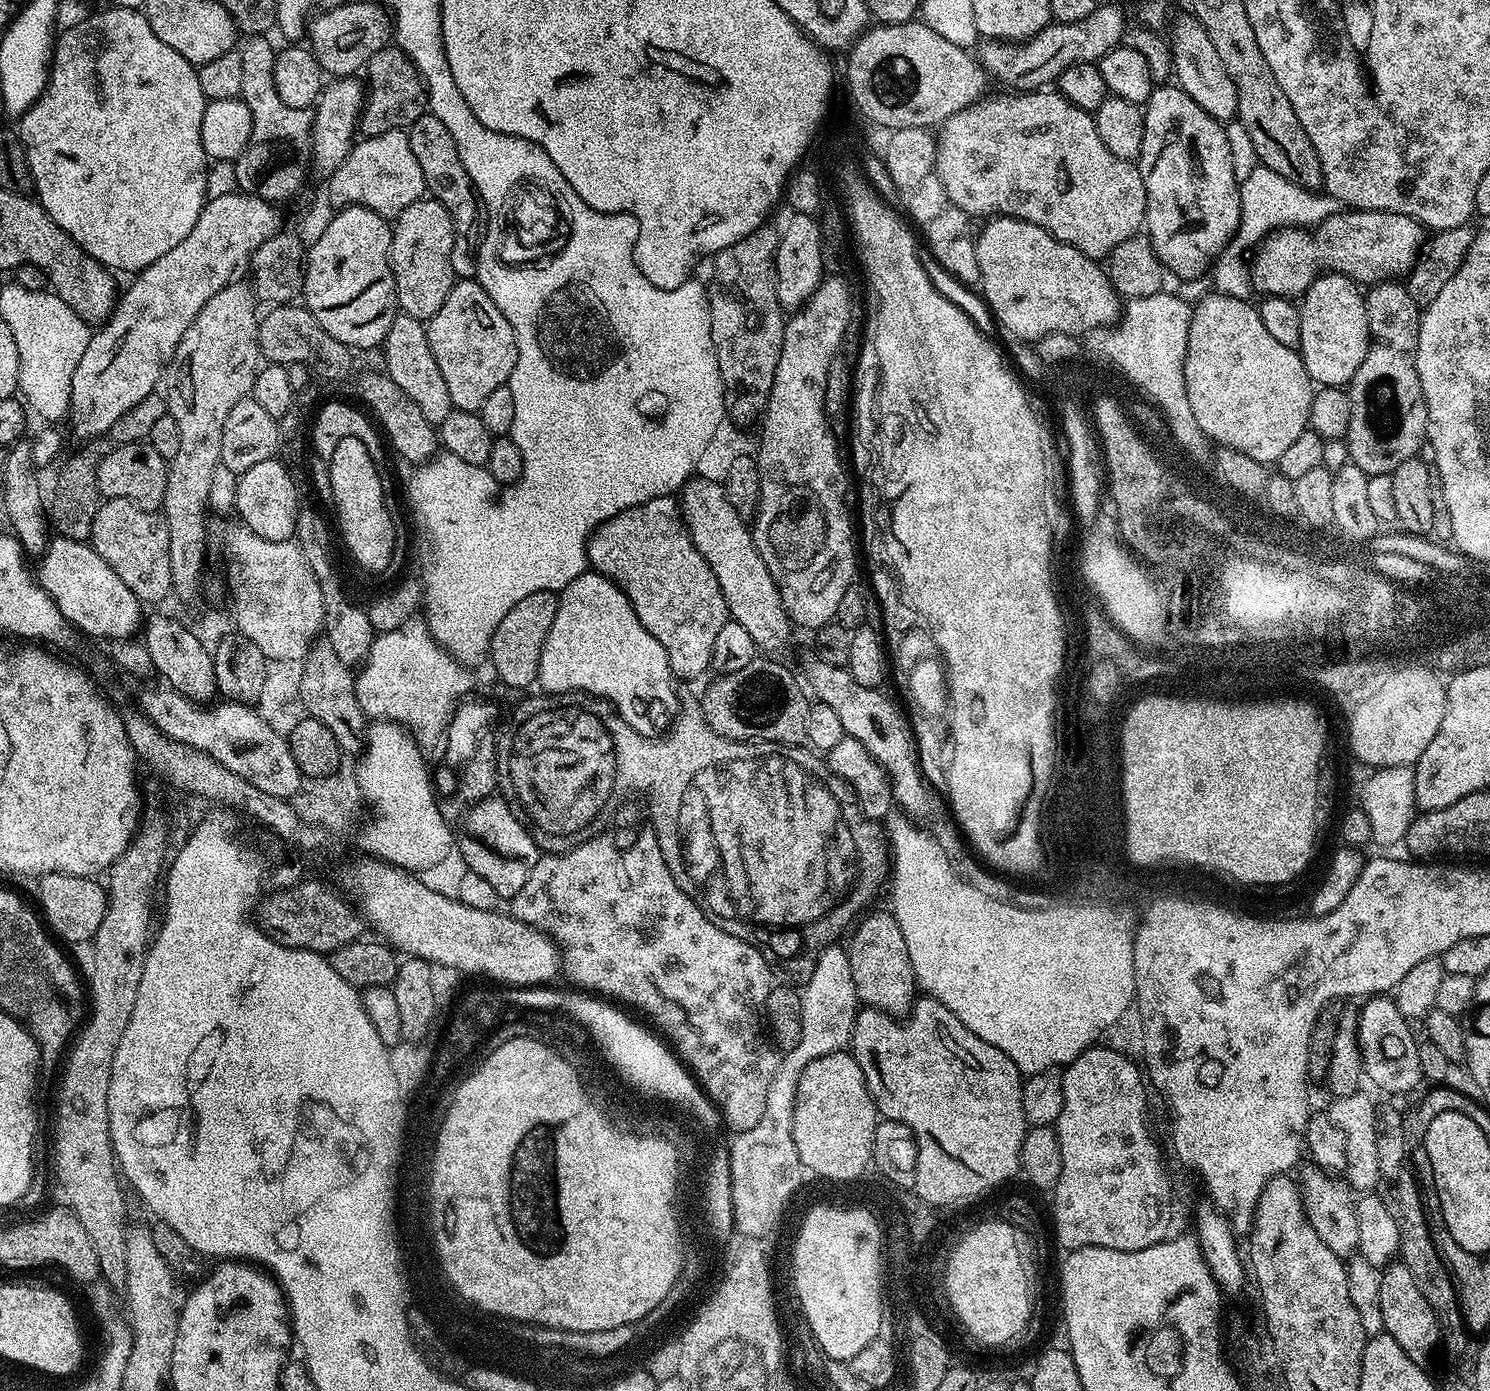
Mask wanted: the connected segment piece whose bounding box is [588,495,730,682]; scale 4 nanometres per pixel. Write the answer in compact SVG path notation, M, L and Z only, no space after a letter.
M675 495L650 498L650 502L639 504L630 510L619 512L617 516L610 518L605 524L599 524L595 532L592 533L591 538L588 539L588 563L595 571L599 572L601 576L604 576L608 580L613 580L626 594L626 598L632 603L634 614L638 614L638 622L642 622L642 626L646 626L646 630L650 630L650 634L654 634L654 638L658 638L662 650L666 650L668 664L672 668L673 677L679 678L684 682L692 682L695 681L695 676L700 676L704 671L709 671L709 669L712 668L714 642L718 638L722 626L727 624L730 619L728 607L726 606L726 598L722 598L722 586L718 586L718 578L714 578L714 570L710 570L706 558L702 558L702 554L698 554L698 546L694 546L694 542L690 538L688 528L684 524L684 517Z

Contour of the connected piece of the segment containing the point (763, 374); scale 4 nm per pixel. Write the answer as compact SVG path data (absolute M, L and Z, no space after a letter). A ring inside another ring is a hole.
M762 226L746 238L726 246L714 257L716 269L712 272L712 285L707 285L710 310L710 338L714 342L714 354L718 358L718 370L724 387L724 409L727 419L737 426L747 426L761 419L768 407L768 395L774 386L774 374L778 358L782 354L785 309L778 302L776 289L776 247L780 241L777 229Z

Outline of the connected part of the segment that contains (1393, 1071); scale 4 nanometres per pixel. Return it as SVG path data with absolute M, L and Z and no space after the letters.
M1377 994L1363 1001L1356 1022L1356 1033L1362 1054L1362 1066L1367 1083L1381 1088L1384 1094L1404 1092L1422 1082L1418 1066L1418 1040L1412 1037L1409 1021L1396 1008L1395 999Z

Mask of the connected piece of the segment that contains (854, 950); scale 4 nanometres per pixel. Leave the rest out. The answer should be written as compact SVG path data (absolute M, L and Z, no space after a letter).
M891 911L871 912L859 921L860 925L855 925L856 933L854 928L852 941L846 944L854 990L861 1005L876 1008L887 1016L903 1018L912 1011L918 999L918 985L906 950L906 938L902 938L902 930Z

